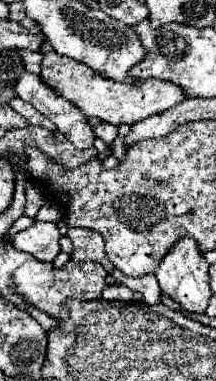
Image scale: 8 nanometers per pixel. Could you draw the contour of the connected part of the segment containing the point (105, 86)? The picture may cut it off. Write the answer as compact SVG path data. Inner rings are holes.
M51 51L43 57L41 79L49 87L53 87L59 95L63 95L71 103L75 103L87 117L99 117L113 125L123 125L123 123L133 125L147 117L159 115L167 109L171 109L173 105L179 105L179 103L191 99L189 95L183 93L183 89L175 87L173 83L161 81L161 79L143 79L137 83L119 83L113 79L105 79L91 67L85 67L83 63L77 63L73 59L55 55L55 51Z

